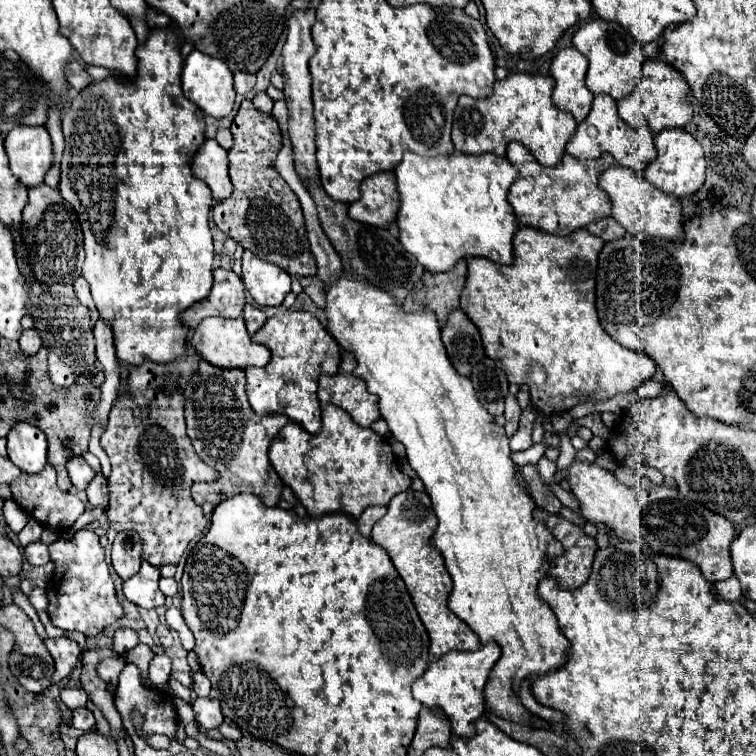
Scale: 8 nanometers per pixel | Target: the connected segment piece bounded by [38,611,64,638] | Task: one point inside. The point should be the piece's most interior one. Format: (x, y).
(52, 631)

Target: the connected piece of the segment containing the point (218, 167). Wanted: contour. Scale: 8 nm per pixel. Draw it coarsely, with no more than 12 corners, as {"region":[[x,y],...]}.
{"region":[[216,139],[194,153],[192,173],[216,201],[230,197],[228,153]]}

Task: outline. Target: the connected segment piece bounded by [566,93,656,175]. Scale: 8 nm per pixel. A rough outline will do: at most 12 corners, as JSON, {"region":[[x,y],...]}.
{"region":[[594,95],[566,151],[610,153],[640,175],[656,159],[654,133],[630,127],[616,101]]}

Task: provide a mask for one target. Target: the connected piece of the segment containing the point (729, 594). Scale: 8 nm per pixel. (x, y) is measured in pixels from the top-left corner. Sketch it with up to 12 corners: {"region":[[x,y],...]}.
{"region":[[736,577],[718,581],[716,589],[726,601],[740,601]]}

